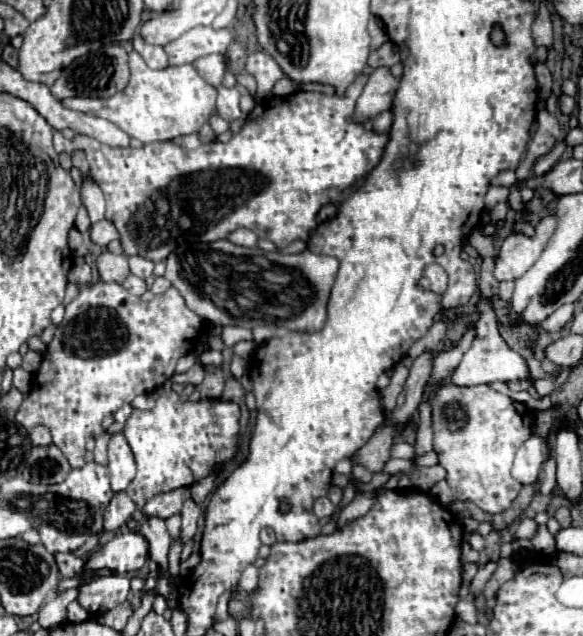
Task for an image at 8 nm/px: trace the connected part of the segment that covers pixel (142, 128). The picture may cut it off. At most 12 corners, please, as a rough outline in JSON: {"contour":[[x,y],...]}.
{"contour":[[193,64],[151,70],[111,98],[65,98],[145,144],[199,132],[217,100]]}

